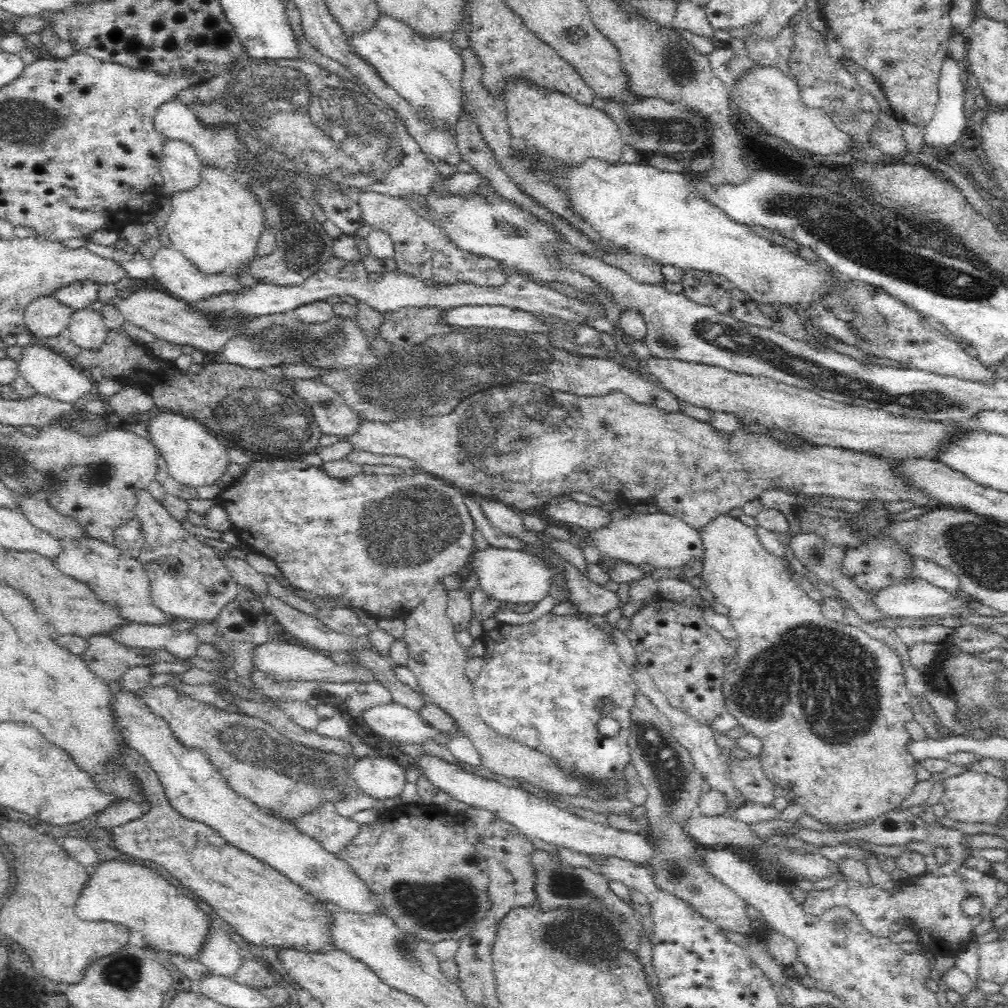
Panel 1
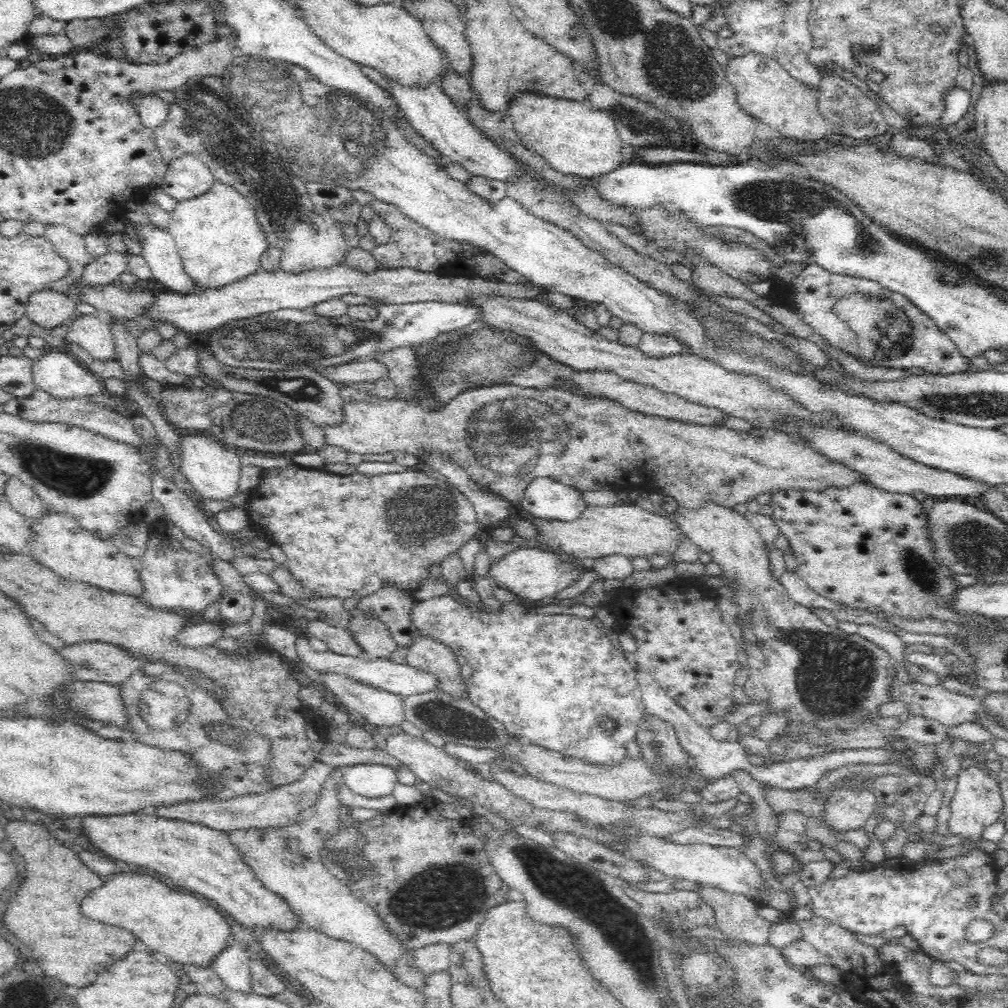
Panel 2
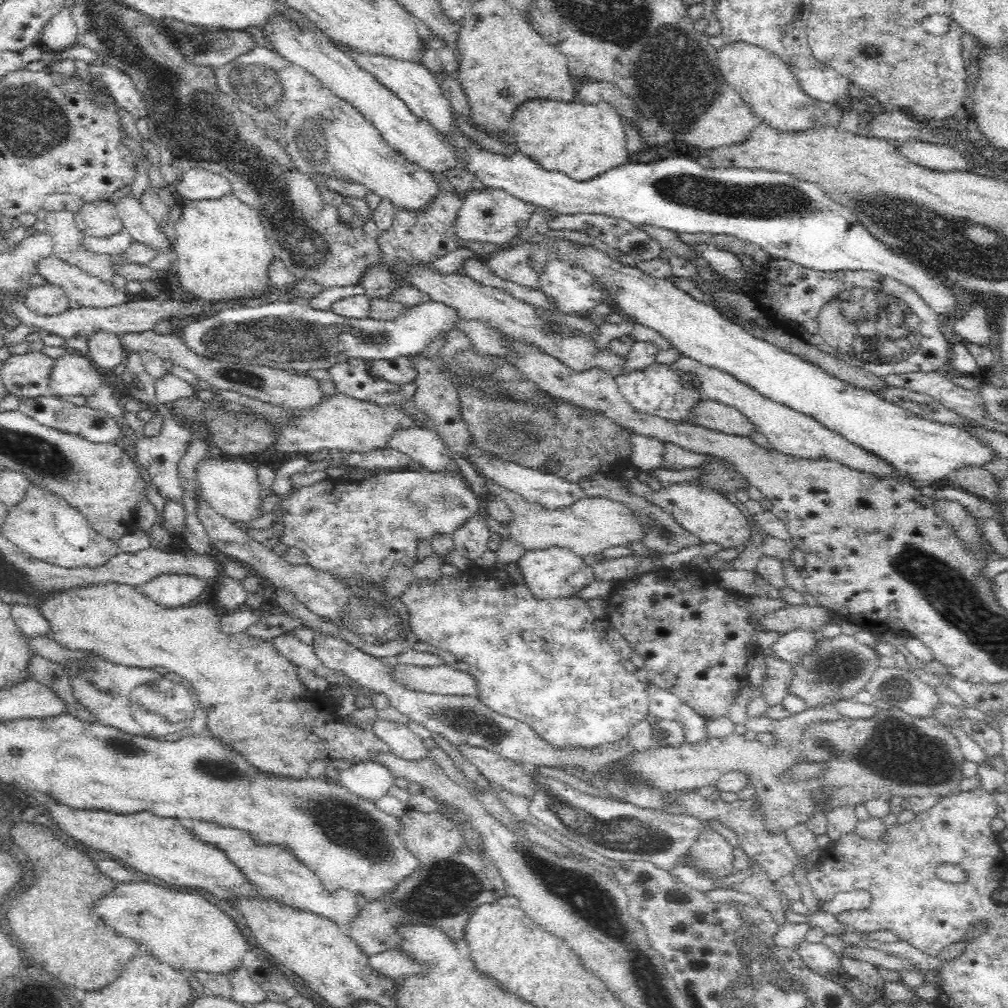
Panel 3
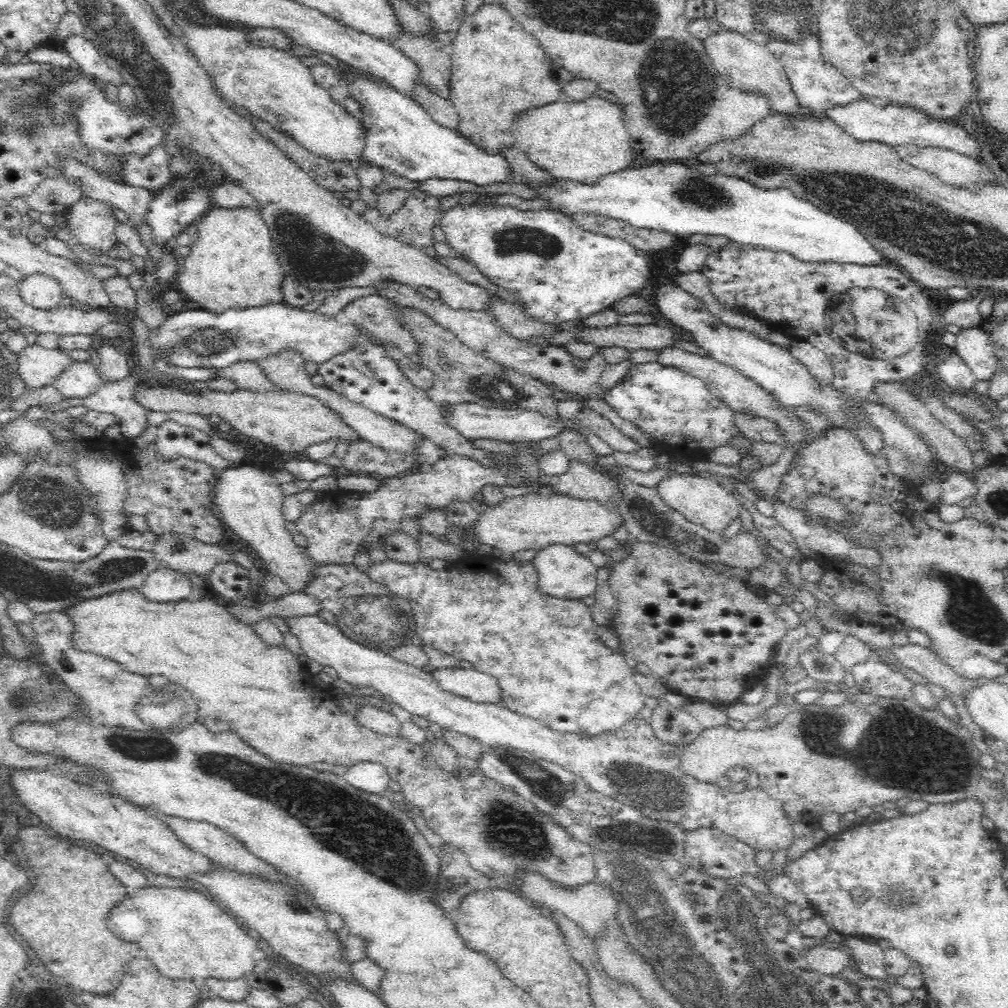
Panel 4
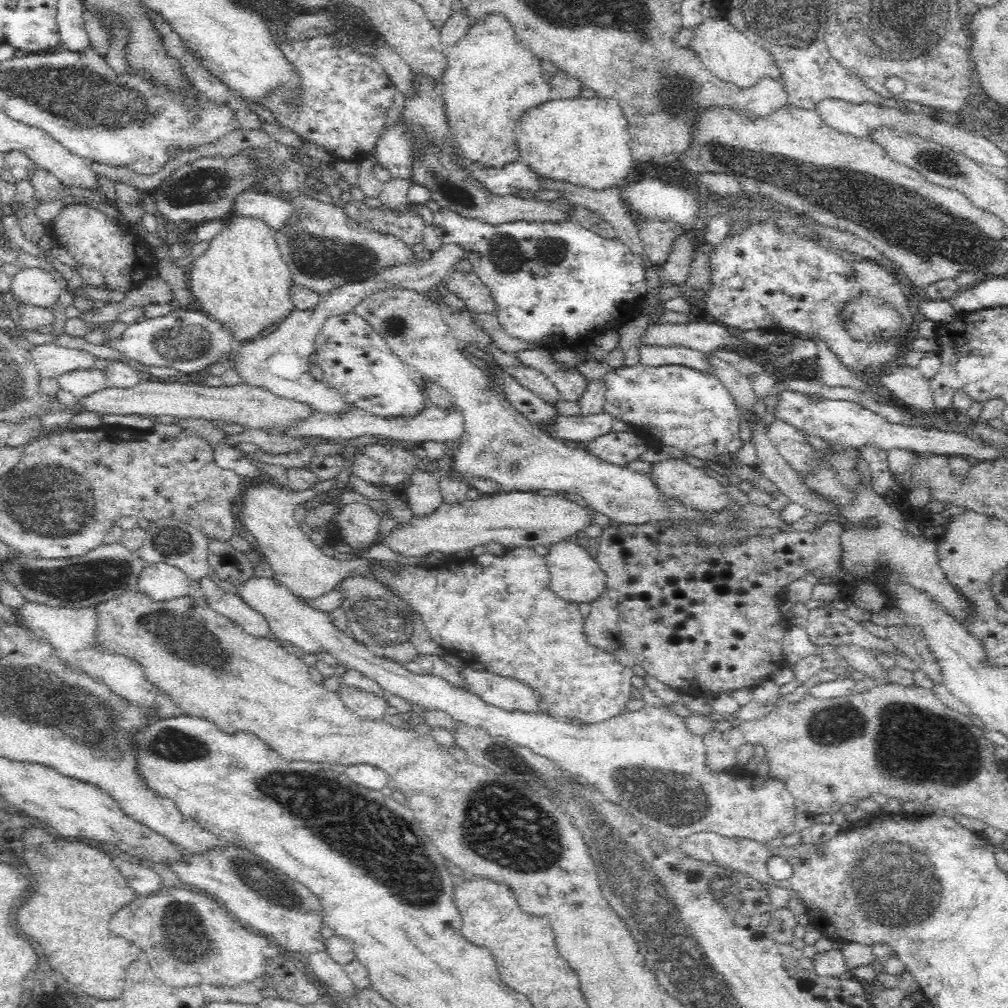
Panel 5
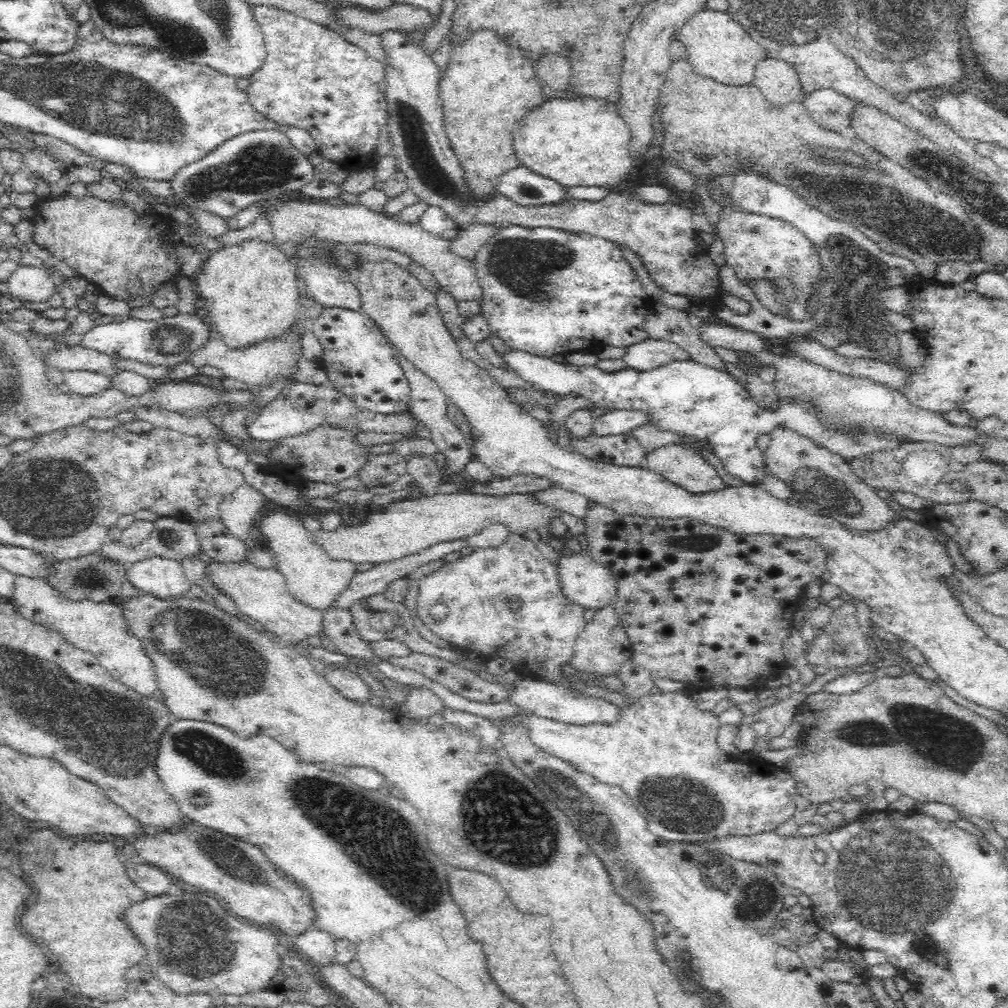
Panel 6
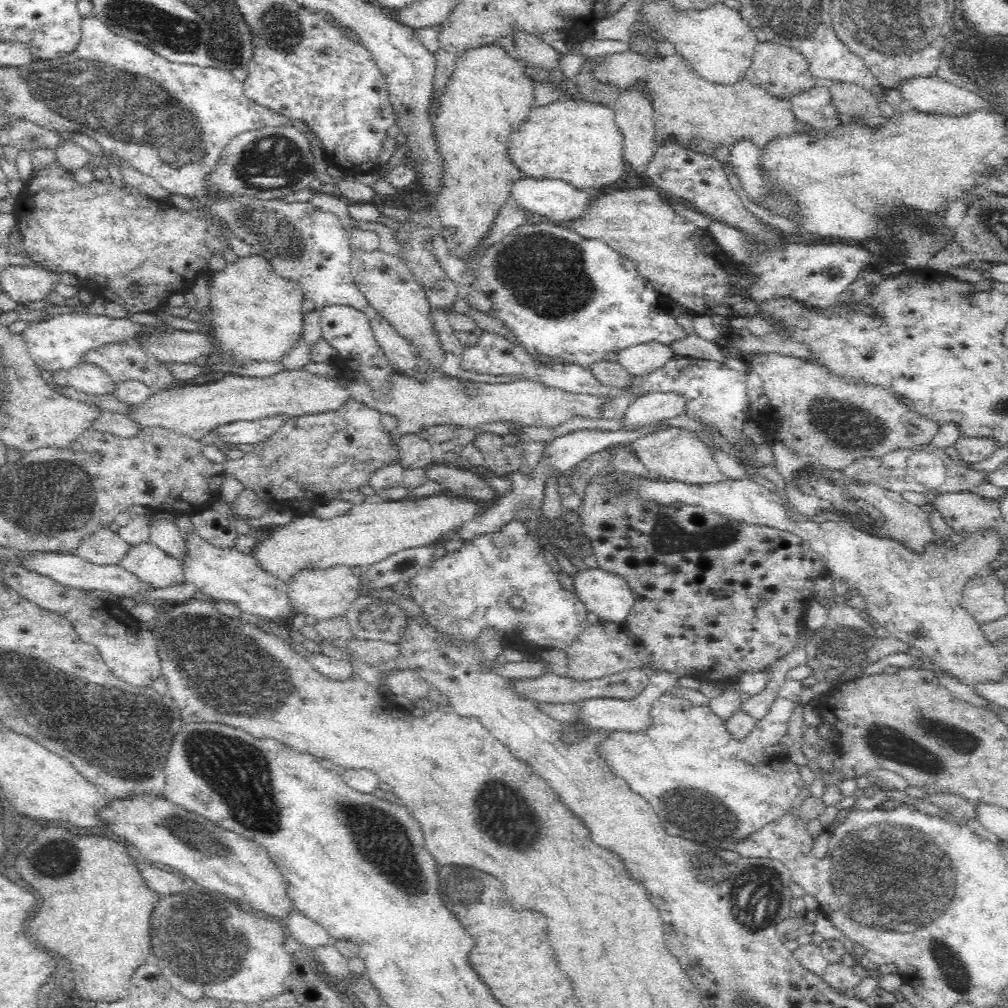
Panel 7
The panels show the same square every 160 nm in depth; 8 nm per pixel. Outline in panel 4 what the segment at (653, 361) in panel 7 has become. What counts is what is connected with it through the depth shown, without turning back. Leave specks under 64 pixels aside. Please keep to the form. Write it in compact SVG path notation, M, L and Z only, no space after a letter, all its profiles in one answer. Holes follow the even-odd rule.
M663 348L658 351L656 360L662 364L662 366L678 367L680 370L686 371L688 374L694 375L696 378L702 379L706 383L706 387L712 391L712 394L716 395L718 399L722 399L726 405L730 405L734 412L738 413L740 410L750 409L752 413L756 413L758 417L770 417L770 419L776 421L780 425L780 429L784 431L784 440L787 442L787 447L791 447L792 444L798 444L802 442L803 437L802 425L797 420L797 416L787 410L779 410L775 404L773 404L772 395L764 390L756 381L746 377L736 368L726 365L712 356L702 356L686 350L680 350L680 348Z

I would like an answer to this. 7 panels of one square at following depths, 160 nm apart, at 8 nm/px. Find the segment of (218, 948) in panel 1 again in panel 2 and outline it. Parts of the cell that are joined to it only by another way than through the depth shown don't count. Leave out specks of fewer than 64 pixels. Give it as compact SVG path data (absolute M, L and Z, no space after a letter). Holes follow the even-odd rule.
M232 942L218 954L217 960L212 962L212 968L216 971L218 978L227 986L228 991L252 994L252 983L250 983L249 962L247 949L240 944Z

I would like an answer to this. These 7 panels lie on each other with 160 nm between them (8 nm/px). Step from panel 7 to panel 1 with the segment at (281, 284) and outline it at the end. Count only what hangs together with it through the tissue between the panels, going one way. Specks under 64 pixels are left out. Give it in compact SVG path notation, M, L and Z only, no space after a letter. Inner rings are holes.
M202 168L202 181L194 190L182 192L171 200L172 213L165 233L170 243L204 276L225 274L239 278L250 273L256 250L265 230L258 199L224 171Z

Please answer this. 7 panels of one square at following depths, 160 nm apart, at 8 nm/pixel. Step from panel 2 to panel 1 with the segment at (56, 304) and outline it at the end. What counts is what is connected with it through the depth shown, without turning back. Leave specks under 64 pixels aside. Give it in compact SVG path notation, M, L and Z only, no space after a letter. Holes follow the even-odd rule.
M52 295L36 298L25 311L27 332L34 338L56 336L67 328L74 312Z

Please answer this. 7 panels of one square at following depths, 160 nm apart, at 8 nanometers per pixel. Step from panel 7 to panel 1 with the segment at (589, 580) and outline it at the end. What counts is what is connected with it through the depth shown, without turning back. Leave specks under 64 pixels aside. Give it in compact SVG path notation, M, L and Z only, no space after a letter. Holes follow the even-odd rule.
M495 546L488 550L476 550L467 571L476 573L480 587L488 595L514 604L538 604L549 595L554 584L554 571L541 558L529 552L499 549Z

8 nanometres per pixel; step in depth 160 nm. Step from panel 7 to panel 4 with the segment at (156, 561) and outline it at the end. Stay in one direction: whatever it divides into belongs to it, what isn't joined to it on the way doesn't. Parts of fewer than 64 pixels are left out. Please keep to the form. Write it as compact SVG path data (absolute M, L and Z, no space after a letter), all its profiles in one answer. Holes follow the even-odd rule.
M160 566L144 579L139 590L149 601L167 603L186 599L192 588L186 575Z

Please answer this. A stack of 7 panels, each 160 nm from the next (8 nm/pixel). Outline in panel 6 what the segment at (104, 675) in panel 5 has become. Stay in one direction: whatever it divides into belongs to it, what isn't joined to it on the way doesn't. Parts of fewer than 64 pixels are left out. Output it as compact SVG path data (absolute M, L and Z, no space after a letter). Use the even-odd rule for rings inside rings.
M22 575L15 576L12 601L30 622L44 623L46 627L60 631L77 648L94 654L112 679L143 695L158 692L155 664L145 652L143 641L132 635L124 609L117 601L72 600L48 585L45 579Z

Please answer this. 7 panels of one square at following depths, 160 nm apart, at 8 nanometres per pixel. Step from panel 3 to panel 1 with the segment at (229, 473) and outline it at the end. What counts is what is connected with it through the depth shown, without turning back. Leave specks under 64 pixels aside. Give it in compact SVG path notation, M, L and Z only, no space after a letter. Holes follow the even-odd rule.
M156 410L156 416L147 421L148 434L152 444L158 449L159 454L165 459L169 474L182 486L214 486L226 474L230 464L228 448L220 444L217 436L193 417L186 420L179 414Z

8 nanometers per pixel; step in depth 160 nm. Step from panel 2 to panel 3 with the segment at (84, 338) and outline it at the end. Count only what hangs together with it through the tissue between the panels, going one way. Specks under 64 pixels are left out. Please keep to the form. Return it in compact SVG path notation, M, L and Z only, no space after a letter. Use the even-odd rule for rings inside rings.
M100 330L90 334L87 345L87 357L100 371L113 371L124 358L124 348L119 337L110 332Z

